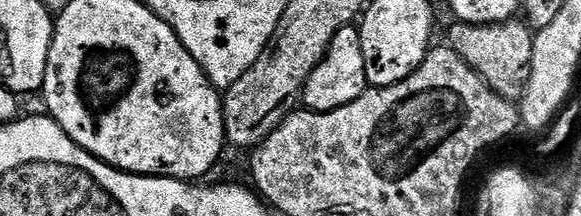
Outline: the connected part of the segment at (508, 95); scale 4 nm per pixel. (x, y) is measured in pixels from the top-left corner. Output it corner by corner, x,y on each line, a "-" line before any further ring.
512,18
500,24
452,23
447,32
446,47
452,48
494,92
512,102
522,101
529,86
529,74
533,62
532,29
522,19

